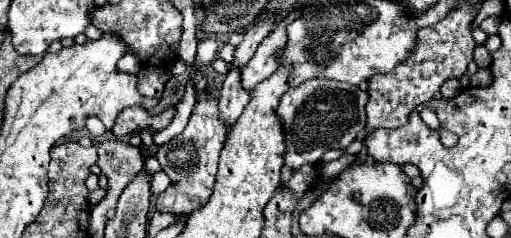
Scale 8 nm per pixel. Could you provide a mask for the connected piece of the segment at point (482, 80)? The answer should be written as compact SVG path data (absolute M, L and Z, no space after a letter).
M480 68L478 71L469 77L470 86L485 87L491 84L493 80L492 73L489 68Z

